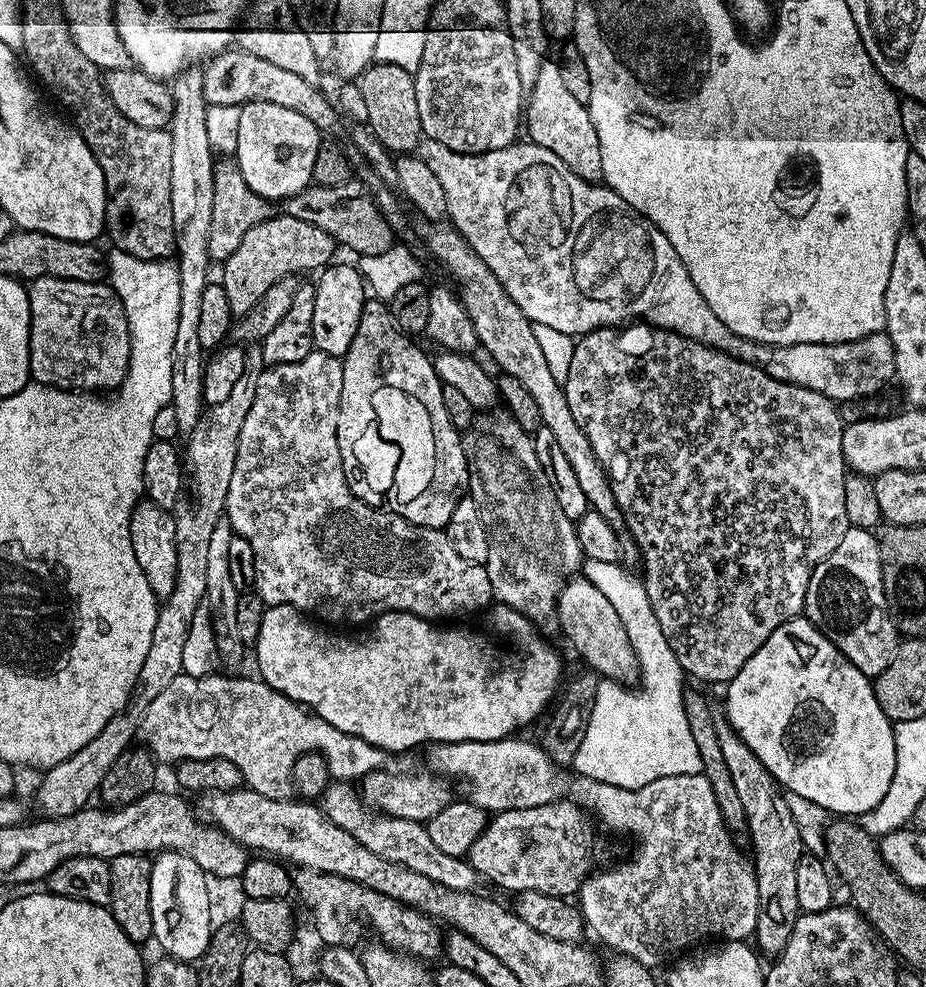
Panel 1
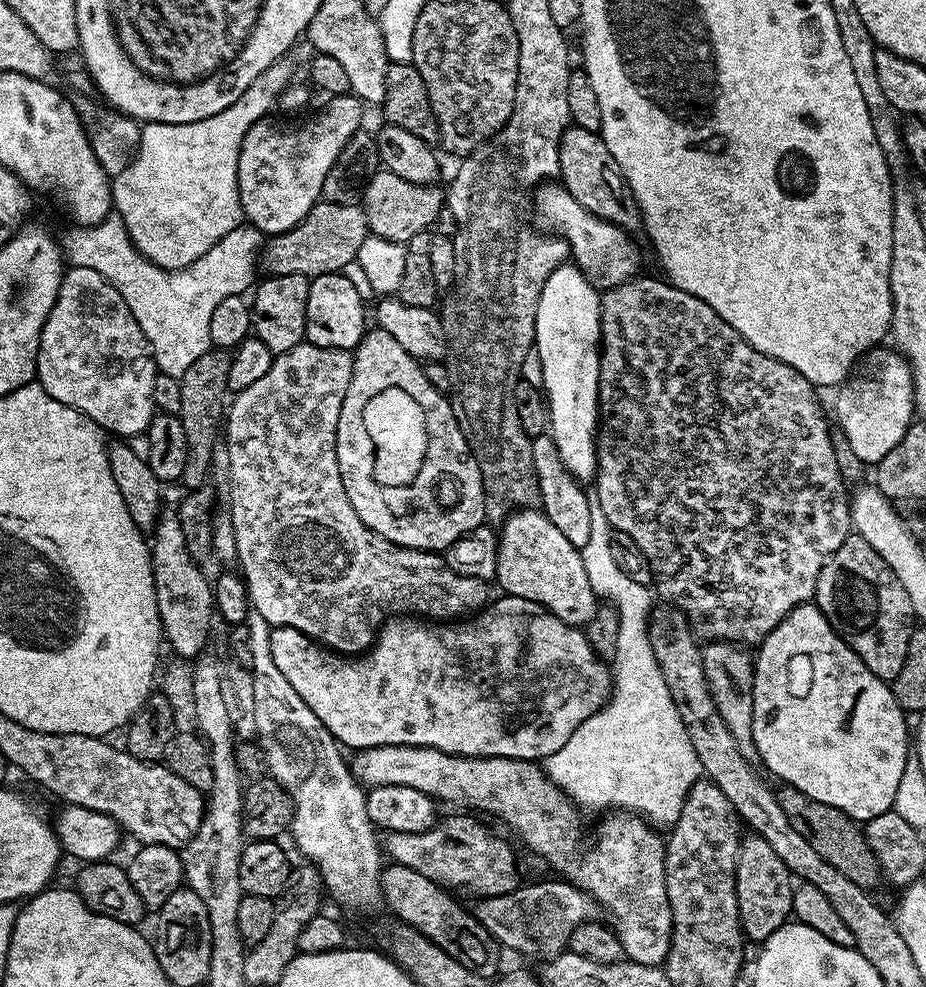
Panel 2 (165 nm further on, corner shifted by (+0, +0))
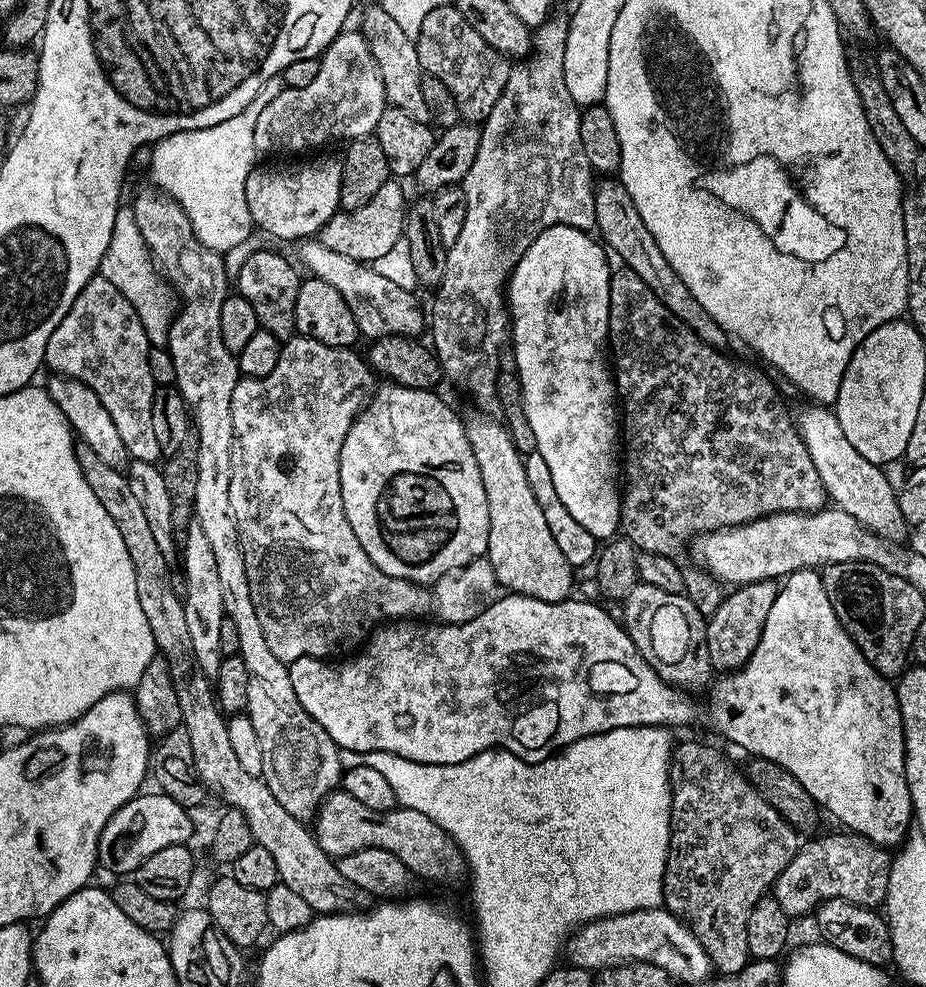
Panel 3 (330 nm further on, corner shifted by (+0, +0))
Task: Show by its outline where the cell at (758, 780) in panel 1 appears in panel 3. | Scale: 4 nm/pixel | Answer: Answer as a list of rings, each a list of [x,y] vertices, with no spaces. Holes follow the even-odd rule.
[[[759,580],[753,584],[733,587],[723,597],[719,606],[707,617],[706,646],[710,650],[710,662],[717,673],[727,674],[741,668],[754,654],[758,638],[762,638],[762,626],[766,626],[766,614],[774,606],[778,591],[776,580]]]

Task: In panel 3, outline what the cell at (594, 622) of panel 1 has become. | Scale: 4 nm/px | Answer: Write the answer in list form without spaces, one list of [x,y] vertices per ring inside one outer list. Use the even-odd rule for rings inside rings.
[[[475,414],[464,420],[466,438],[474,450],[474,459],[478,462],[478,474],[482,474],[482,486],[486,486],[486,506],[490,506],[490,538],[486,559],[494,566],[501,589],[517,596],[538,598],[542,602],[562,602],[573,595],[572,576],[574,569],[562,558],[562,550],[554,543],[554,534],[546,526],[546,518],[534,499],[534,490],[526,482],[524,456],[514,446],[510,434],[499,419],[488,414]]]

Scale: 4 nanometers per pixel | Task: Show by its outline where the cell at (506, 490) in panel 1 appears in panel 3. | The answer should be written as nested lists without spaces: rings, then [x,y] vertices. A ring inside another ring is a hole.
[[[556,14],[549,15],[547,20],[535,25],[532,32],[532,47],[530,55],[521,59],[519,63],[511,69],[509,81],[506,82],[505,89],[494,102],[490,114],[482,121],[480,128],[480,141],[478,142],[478,154],[474,154],[474,162],[470,165],[470,170],[466,170],[466,178],[462,182],[464,197],[466,198],[466,222],[462,222],[462,230],[458,234],[458,242],[447,245],[446,251],[446,270],[442,274],[442,282],[435,289],[436,301],[430,308],[430,332],[432,328],[431,347],[440,360],[440,367],[443,375],[448,376],[460,388],[468,391],[468,396],[477,404],[479,411],[484,414],[496,414],[500,411],[500,403],[496,397],[496,379],[501,372],[500,352],[504,344],[510,340],[510,317],[506,307],[505,288],[509,276],[512,275],[513,268],[520,260],[520,255],[530,247],[534,238],[542,234],[547,228],[552,228],[555,224],[565,224],[571,228],[577,228],[579,232],[588,232],[596,228],[596,207],[594,206],[594,173],[588,159],[586,150],[582,150],[582,134],[580,133],[580,114],[581,109],[570,98],[570,90],[566,90],[566,82],[562,78],[562,54],[566,50],[566,30],[568,29],[567,19],[562,15],[556,17]]]

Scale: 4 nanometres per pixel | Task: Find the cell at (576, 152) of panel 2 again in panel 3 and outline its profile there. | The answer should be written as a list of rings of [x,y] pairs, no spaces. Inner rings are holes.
[[[616,178],[601,180],[604,181],[601,184],[599,181],[594,188],[596,191],[594,206],[596,207],[596,228],[601,236],[599,239],[606,245],[607,251],[613,257],[616,255],[623,267],[638,274],[638,278],[642,278],[642,282],[650,286],[654,298],[658,298],[658,302],[662,302],[662,306],[666,306],[666,310],[670,310],[674,318],[690,326],[690,330],[694,330],[694,334],[698,334],[702,342],[706,342],[711,348],[727,349],[728,340],[730,341],[729,333],[725,332],[724,327],[710,314],[706,314],[706,310],[702,310],[702,302],[698,302],[698,298],[690,294],[690,286],[686,286],[686,282],[678,278],[674,266],[670,266],[666,254],[662,254],[662,246],[654,242],[654,234],[646,230],[646,222],[642,222],[642,214],[638,214],[638,206],[634,206],[626,186]]]

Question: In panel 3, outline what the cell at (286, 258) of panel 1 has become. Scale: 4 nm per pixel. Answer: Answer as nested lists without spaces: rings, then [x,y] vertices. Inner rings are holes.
[[[389,178],[382,190],[378,190],[378,194],[374,194],[374,198],[366,202],[366,206],[358,206],[358,210],[349,212],[336,211],[330,222],[320,228],[319,240],[335,253],[346,254],[346,258],[365,262],[382,258],[382,254],[388,253],[390,246],[394,246],[394,242],[401,240],[404,235],[406,199],[404,200],[404,188],[400,184],[403,183],[399,179]]]

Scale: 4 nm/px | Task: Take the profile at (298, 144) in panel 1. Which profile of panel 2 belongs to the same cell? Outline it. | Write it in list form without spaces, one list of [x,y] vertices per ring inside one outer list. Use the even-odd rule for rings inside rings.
[[[332,96],[329,101],[317,116],[312,116],[309,120],[300,120],[297,124],[279,124],[273,118],[265,118],[250,126],[250,130],[244,135],[238,154],[240,205],[244,211],[244,220],[269,237],[288,232],[303,222],[306,214],[310,214],[310,210],[322,197],[322,182],[326,182],[330,166],[334,166],[338,154],[342,154],[342,146],[346,146],[352,135],[361,131],[360,123],[364,120],[366,105],[359,96]]]

